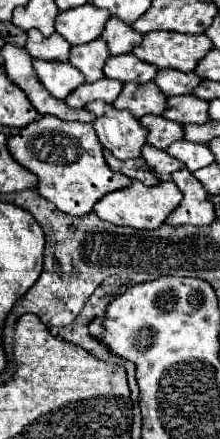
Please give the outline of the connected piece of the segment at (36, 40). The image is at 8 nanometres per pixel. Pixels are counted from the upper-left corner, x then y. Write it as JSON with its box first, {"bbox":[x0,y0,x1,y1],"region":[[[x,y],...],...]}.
{"bbox":[27,28,71,62],"region":[[[35,28],[27,32],[29,38],[27,38],[27,52],[37,58],[37,60],[57,60],[57,62],[69,62],[69,50],[71,50],[71,44],[61,36],[61,34],[53,34],[49,38],[41,36],[41,32],[37,32]]]}

